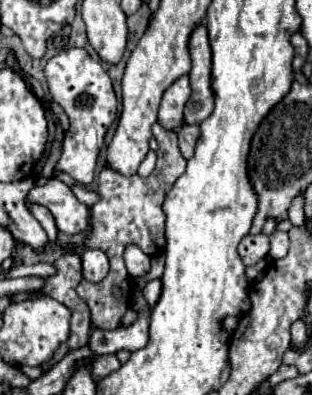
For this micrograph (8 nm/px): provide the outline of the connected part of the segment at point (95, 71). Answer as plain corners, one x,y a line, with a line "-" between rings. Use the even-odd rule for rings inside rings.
68,49
60,51
56,57
46,63
46,81
50,87
50,97
64,107
70,117
70,129
64,135
62,157
56,163
54,171
68,173
76,183
88,185
94,179
94,169
98,161
100,147
104,145
106,129
112,125
116,117
116,95
112,89
112,81
108,71
100,65
98,59
90,57
84,49

